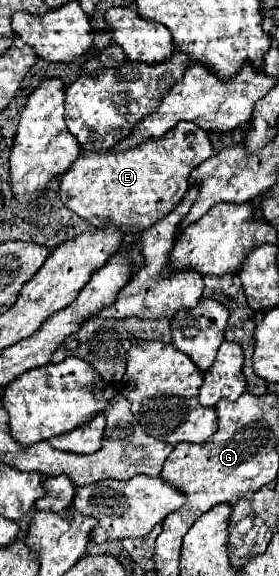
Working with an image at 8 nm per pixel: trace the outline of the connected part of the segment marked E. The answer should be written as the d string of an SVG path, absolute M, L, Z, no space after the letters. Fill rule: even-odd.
M179 121L163 139L149 139L127 151L89 151L61 175L59 197L63 205L87 219L93 227L115 225L137 235L163 219L187 193L189 175L213 155L207 131L195 123Z

